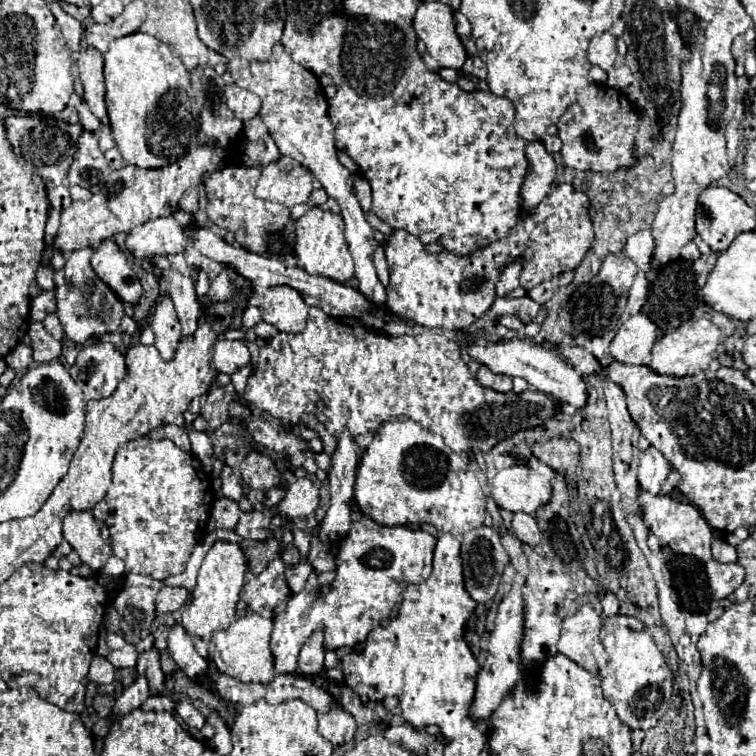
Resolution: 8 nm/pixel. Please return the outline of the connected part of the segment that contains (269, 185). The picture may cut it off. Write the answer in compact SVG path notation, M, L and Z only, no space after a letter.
M279 157L277 161L261 167L255 193L261 199L277 201L291 209L309 201L314 189L313 182L314 177L307 167L293 161L291 157Z

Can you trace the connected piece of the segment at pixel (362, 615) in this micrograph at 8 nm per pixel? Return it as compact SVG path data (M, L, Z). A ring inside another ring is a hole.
M363 515L355 521L349 533L343 537L335 555L337 579L323 595L313 599L309 593L293 593L287 609L275 617L271 633L271 657L275 673L295 673L299 649L305 639L319 627L325 631L325 647L341 649L353 647L379 625L381 619L390 616L393 608L401 602L401 591L409 583L421 583L431 573L431 553L435 537L421 529L387 527L377 525L371 517Z

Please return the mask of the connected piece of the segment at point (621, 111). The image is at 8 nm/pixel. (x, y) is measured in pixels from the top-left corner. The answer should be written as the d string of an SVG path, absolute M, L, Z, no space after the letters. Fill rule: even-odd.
M591 85L579 91L579 103L571 103L557 121L559 137L563 141L561 159L567 167L575 171L601 171L615 173L637 163L633 153L635 133L639 127L639 115L631 101L609 89Z

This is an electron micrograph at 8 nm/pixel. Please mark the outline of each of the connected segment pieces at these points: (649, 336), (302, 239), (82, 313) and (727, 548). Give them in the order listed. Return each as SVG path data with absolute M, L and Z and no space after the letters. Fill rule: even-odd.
M635 313L619 327L615 339L611 341L609 351L617 361L647 365L655 333L657 333L655 323L651 323L647 315Z
M311 207L303 217L299 217L295 223L295 251L297 265L311 275L325 275L339 283L345 283L355 271L353 257L343 237L343 221L337 213Z
M89 247L71 251L67 255L65 267L61 271L57 271L57 275L55 275L59 323L61 323L67 339L75 345L83 345L91 335L101 337L105 333L117 331L121 325L121 317L125 315L125 307L127 307L127 303L121 301L119 297L115 297L115 293L91 269L91 263L89 263L91 251L93 249L89 249ZM89 289L91 289L91 293L89 293Z
M715 539L711 551L713 551L715 561L721 561L721 563L735 563L737 561L735 547L729 545L725 539Z

